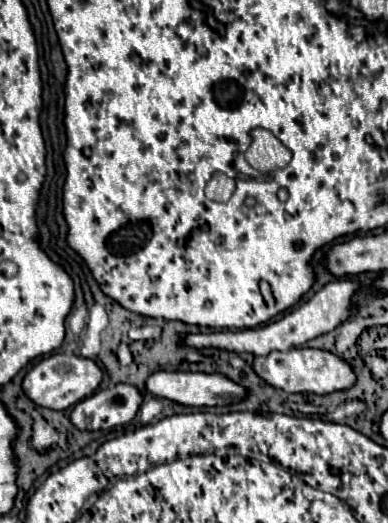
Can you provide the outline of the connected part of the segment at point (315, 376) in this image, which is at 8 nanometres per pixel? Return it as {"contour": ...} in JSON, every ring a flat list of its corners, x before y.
{"contour":[[291,348,285,352,271,352,267,356,255,356,253,368,265,382,285,392,331,394,337,390,349,390,357,382,355,370,341,356,313,348]]}

